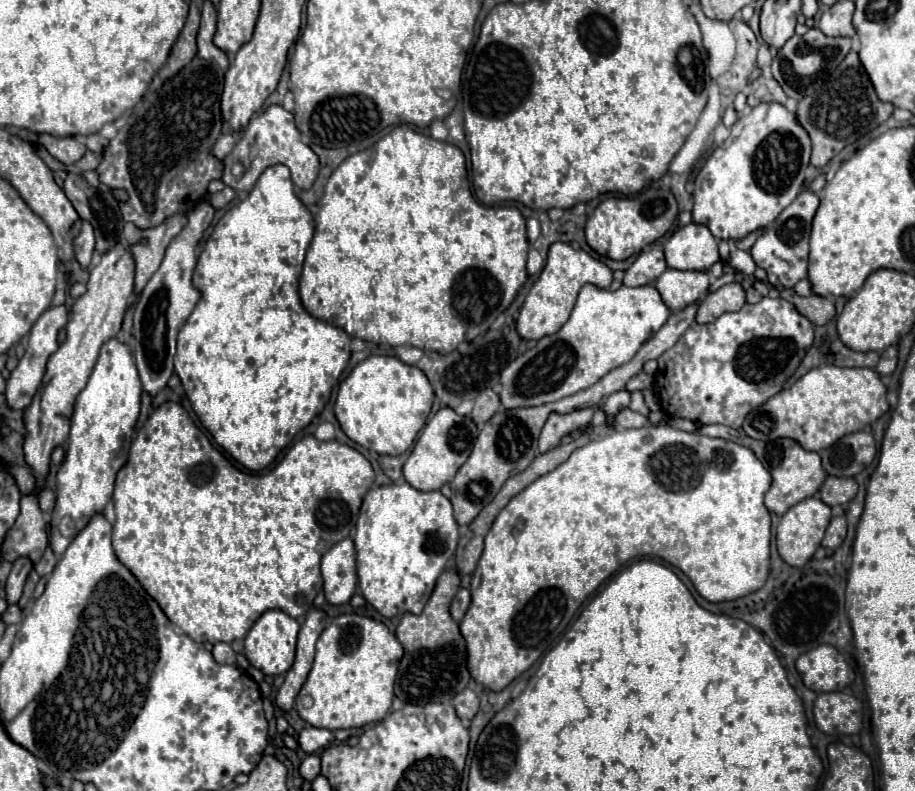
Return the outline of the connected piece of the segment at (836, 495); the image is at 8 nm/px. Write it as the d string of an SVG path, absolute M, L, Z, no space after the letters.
M828 477L822 487L820 487L820 499L828 505L828 507L834 507L834 505L848 505L856 491L854 491L854 479L842 479L842 477Z

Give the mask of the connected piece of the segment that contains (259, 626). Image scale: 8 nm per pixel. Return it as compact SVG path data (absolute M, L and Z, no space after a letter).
M272 609L266 611L250 629L244 641L244 653L248 661L260 669L264 675L282 675L292 667L292 661L296 657L296 637L298 637L300 625L294 617L286 615L284 611Z

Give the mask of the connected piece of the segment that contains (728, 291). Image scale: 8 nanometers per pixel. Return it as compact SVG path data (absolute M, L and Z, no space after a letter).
M730 283L720 287L718 291L708 293L696 311L696 323L710 323L716 321L720 315L730 311L740 311L746 303L744 289L740 283Z

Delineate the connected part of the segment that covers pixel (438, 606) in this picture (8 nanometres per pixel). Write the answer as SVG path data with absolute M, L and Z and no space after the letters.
M444 571L420 615L406 613L396 627L396 637L404 647L400 661L394 695L406 705L426 703L450 703L456 693L464 691L470 673L466 669L466 645L458 631L458 623L450 617L448 607L456 591L460 589L460 577L456 571Z

